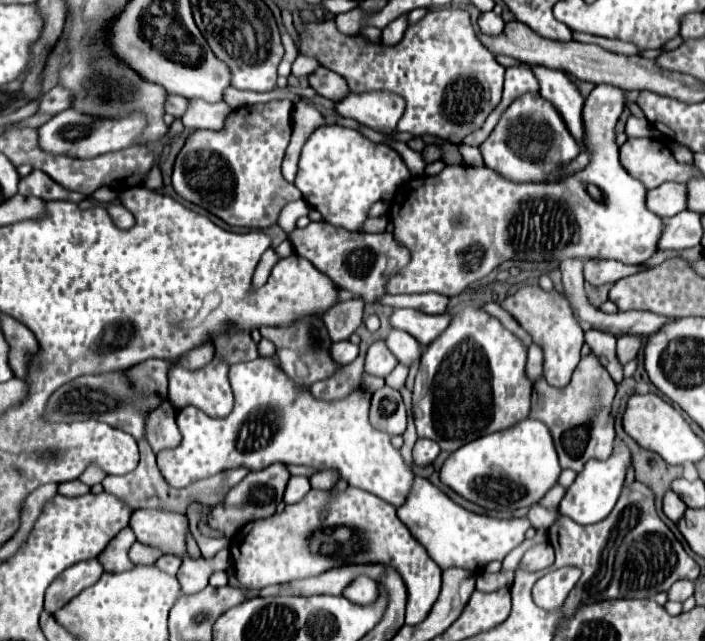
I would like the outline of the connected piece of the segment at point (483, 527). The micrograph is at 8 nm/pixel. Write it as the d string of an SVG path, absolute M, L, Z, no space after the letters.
M416 476L407 501L397 509L399 519L409 531L423 543L431 559L441 567L463 567L473 573L481 573L489 561L503 561L509 551L525 541L525 533L531 527L527 517L521 519L497 519L479 515L453 503L439 487L426 478Z

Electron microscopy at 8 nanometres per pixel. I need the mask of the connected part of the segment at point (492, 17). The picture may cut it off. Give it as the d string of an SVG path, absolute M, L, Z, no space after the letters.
M489 11L489 13L481 13L479 27L481 27L481 33L485 33L489 37L497 37L497 35L503 33L505 23L503 23L503 19L499 15L495 15L493 11Z

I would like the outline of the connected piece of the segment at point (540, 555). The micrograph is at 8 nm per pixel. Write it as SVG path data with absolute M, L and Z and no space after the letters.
M539 543L539 545L533 545L531 549L525 551L525 555L521 557L517 569L541 571L541 569L547 569L553 563L553 559L555 559L553 547L549 543Z

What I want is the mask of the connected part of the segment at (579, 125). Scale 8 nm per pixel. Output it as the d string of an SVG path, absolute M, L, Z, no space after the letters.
M533 67L533 73L539 79L539 87L541 87L539 95L559 111L577 145L585 149L585 123L583 123L585 99L579 95L577 87L563 71Z

